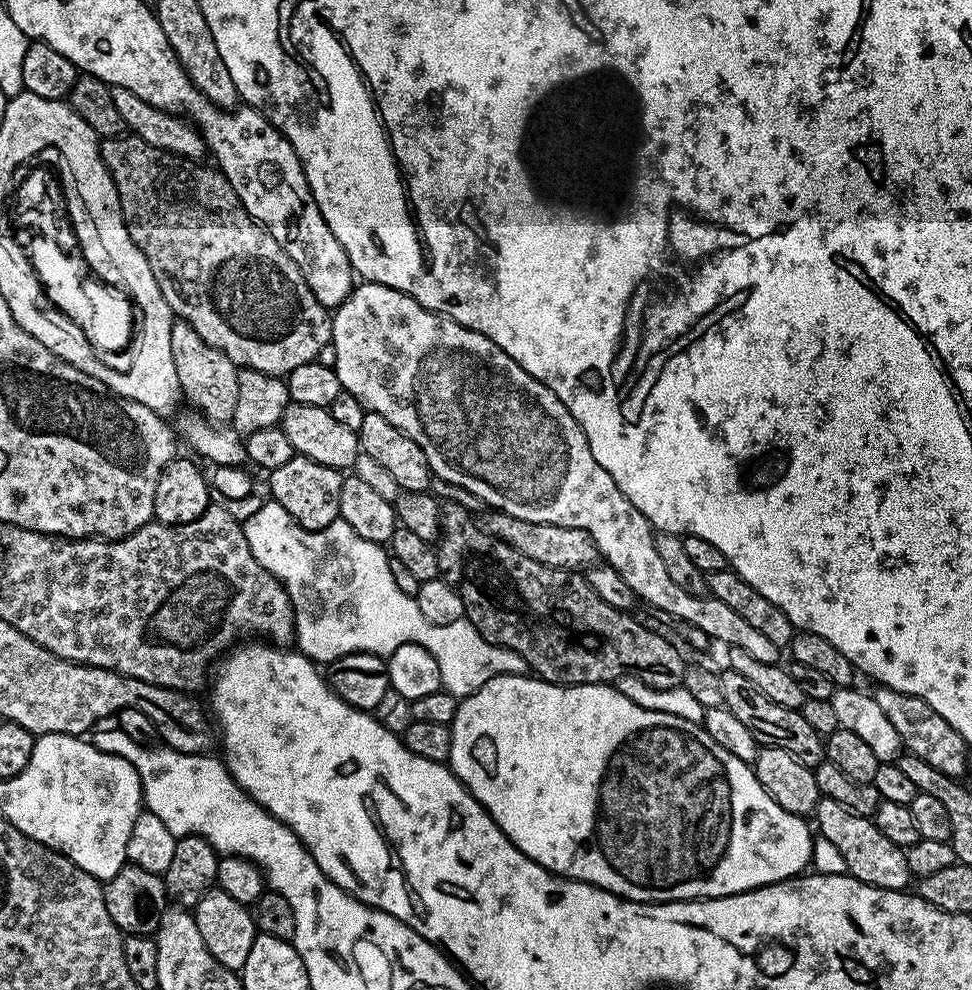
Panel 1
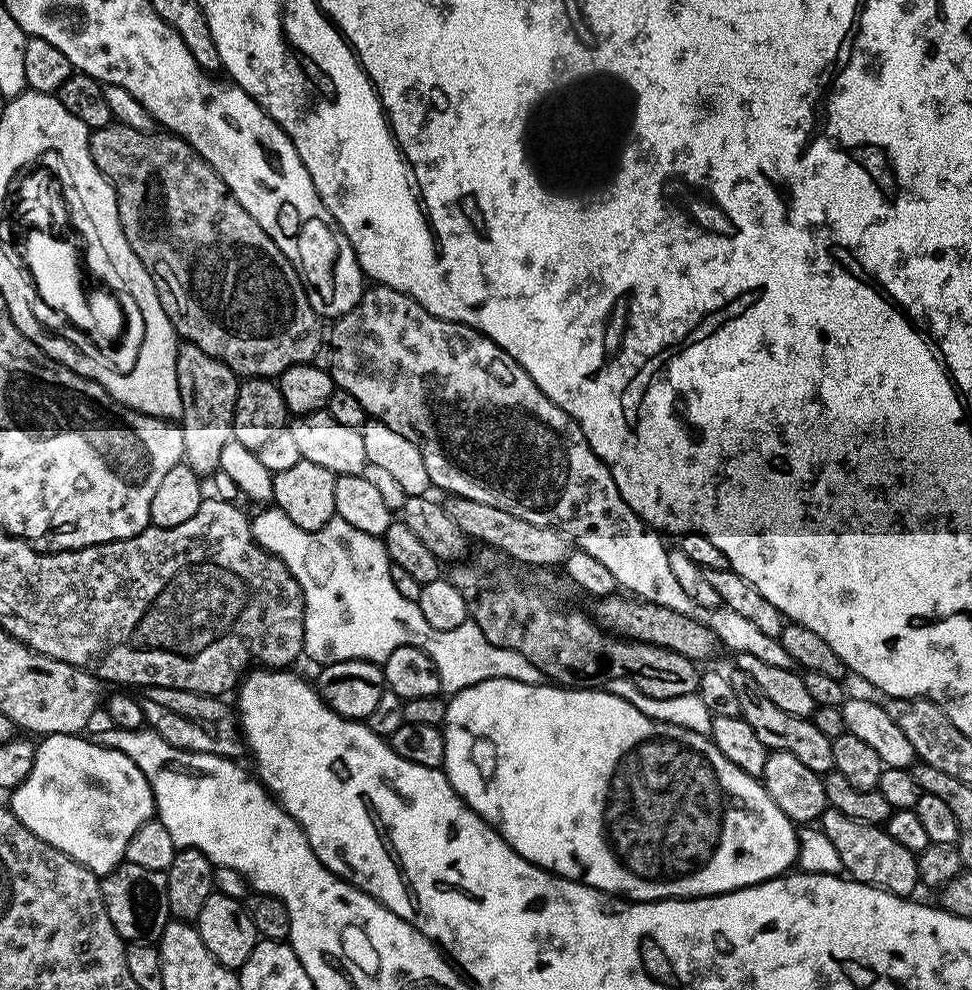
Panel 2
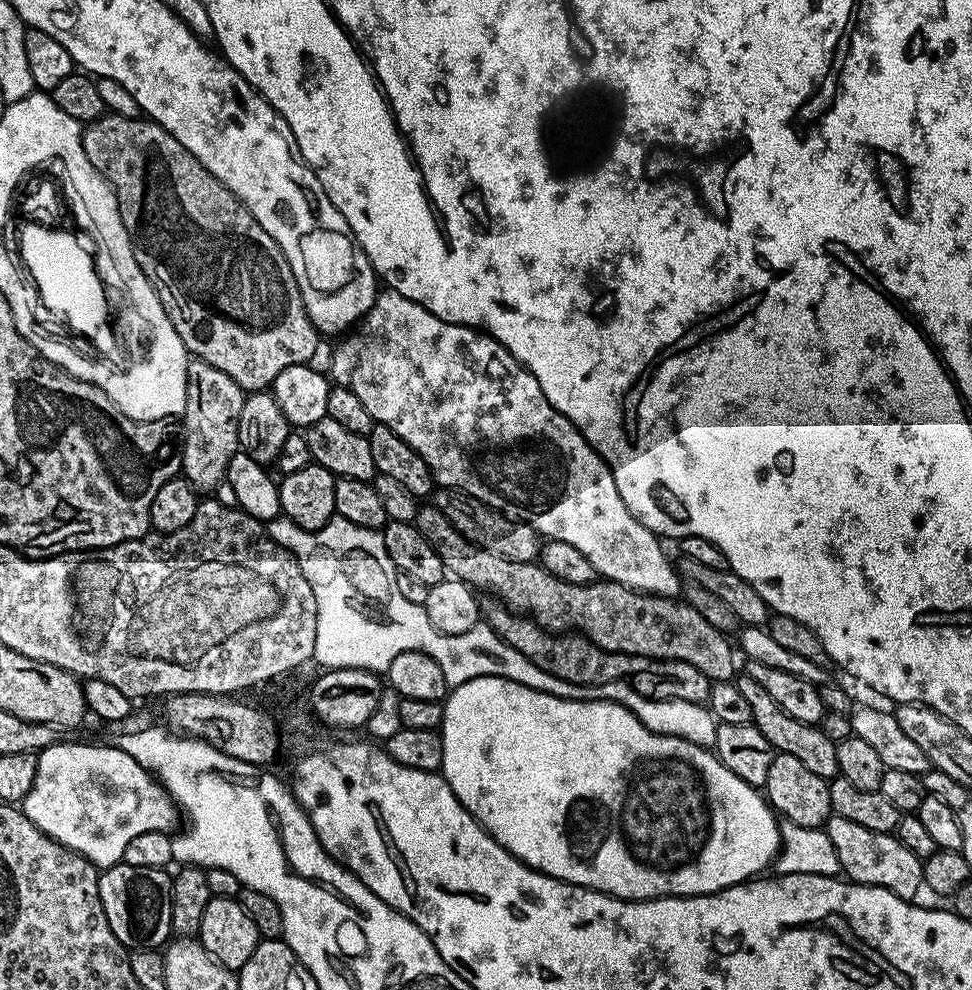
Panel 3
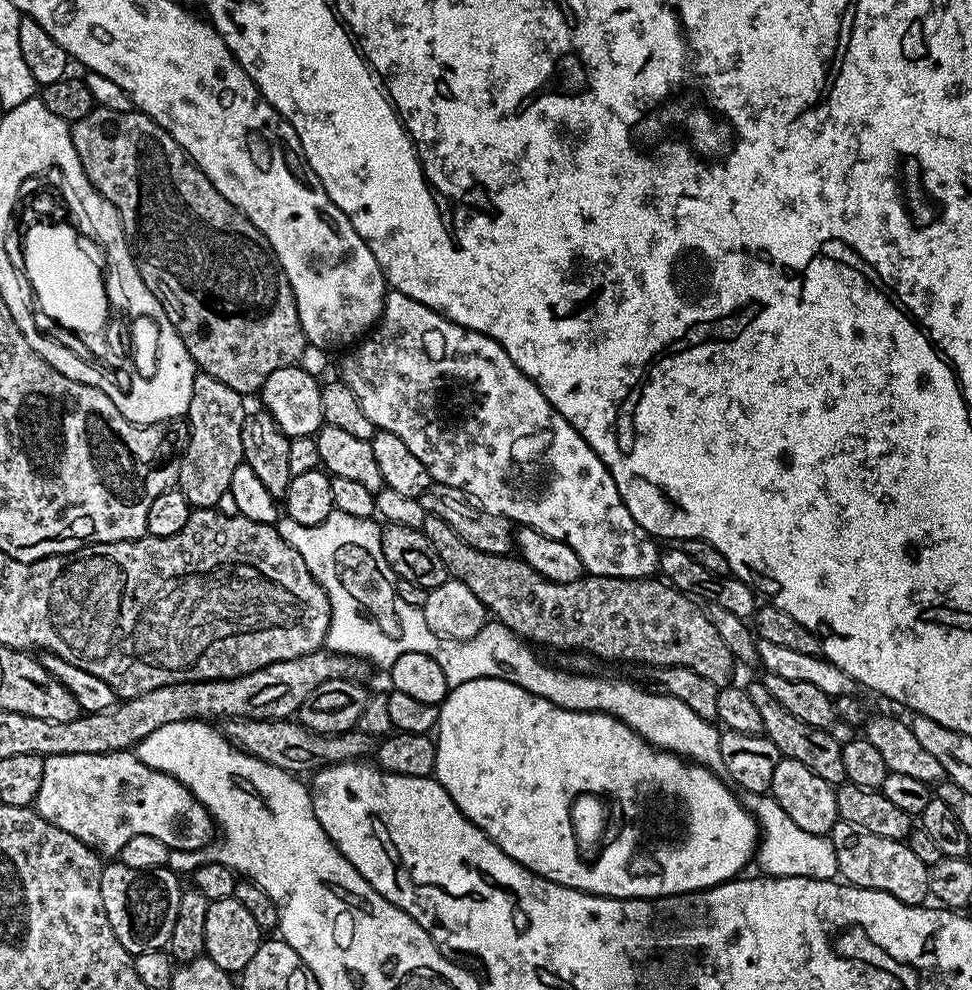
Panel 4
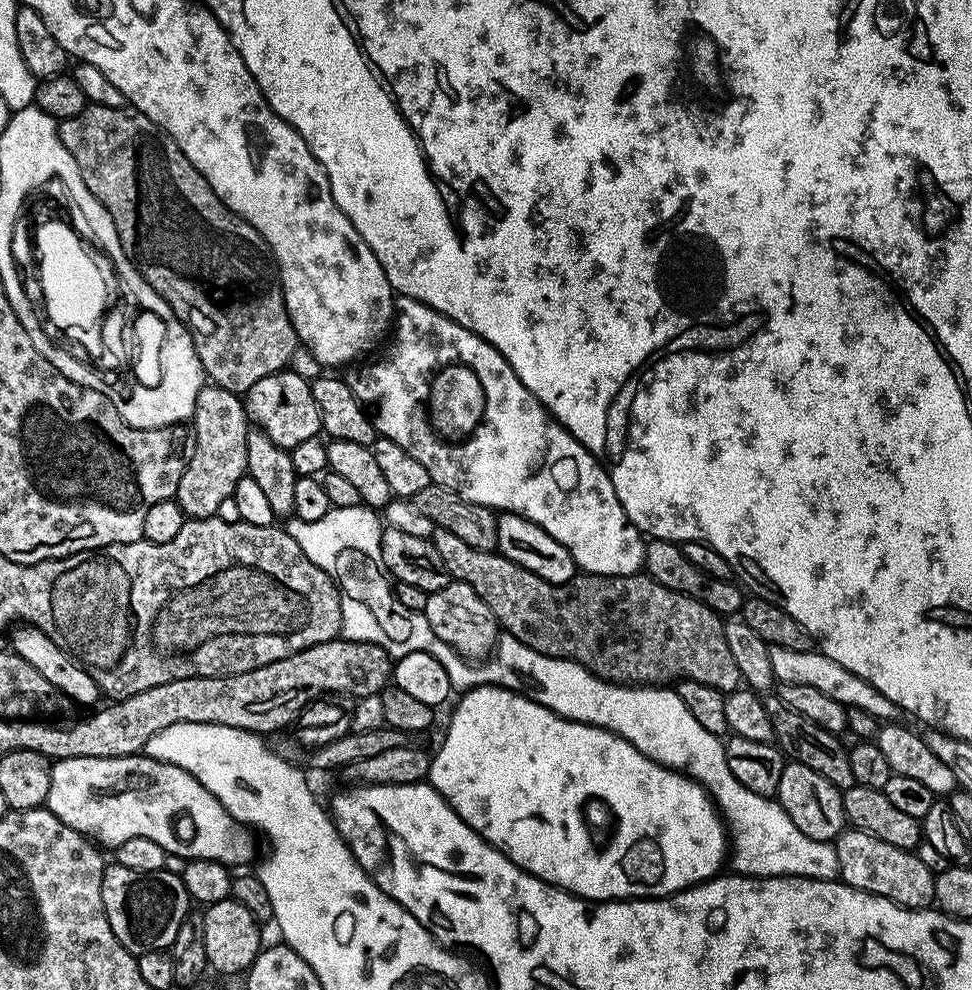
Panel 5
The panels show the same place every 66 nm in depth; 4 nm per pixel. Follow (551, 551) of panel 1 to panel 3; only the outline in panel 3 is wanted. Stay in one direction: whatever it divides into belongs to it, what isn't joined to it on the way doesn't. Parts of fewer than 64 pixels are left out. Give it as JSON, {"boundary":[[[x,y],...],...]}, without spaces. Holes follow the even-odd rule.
{"boundary":[[[437,487],[430,500],[434,507],[446,514],[446,522],[450,522],[458,534],[465,536],[470,544],[490,550],[490,554],[498,554],[498,558],[510,558],[510,562],[533,562],[541,555],[542,537],[525,520],[505,516],[497,508],[491,508],[465,492],[457,492],[455,488]]]}

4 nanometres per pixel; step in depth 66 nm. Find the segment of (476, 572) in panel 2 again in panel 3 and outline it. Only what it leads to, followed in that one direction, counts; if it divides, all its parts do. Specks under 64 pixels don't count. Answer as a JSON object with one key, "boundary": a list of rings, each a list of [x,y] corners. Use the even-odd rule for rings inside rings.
{"boundary":[[[495,598],[483,601],[482,620],[492,627],[494,634],[498,634],[502,642],[514,646],[518,654],[526,654],[526,658],[530,658],[534,666],[571,684],[591,686],[622,680],[648,700],[681,700],[707,705],[710,698],[713,681],[709,680],[706,674],[702,674],[698,666],[690,666],[690,662],[607,652],[594,646],[594,642],[590,642],[582,635],[547,632],[542,626],[535,624],[529,616],[520,616],[517,612],[510,611],[505,604],[501,604]]]}

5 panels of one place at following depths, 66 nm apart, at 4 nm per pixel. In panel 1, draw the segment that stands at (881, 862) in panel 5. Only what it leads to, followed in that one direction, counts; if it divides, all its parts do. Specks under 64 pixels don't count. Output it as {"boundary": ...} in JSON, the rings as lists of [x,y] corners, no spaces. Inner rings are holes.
{"boundary":[[[821,796],[814,813],[814,828],[819,836],[827,838],[837,848],[838,854],[846,862],[847,875],[858,882],[895,892],[903,892],[909,887],[908,880],[913,879],[913,874],[908,865],[908,853],[882,835],[875,819],[855,816],[844,809],[842,802]]]}

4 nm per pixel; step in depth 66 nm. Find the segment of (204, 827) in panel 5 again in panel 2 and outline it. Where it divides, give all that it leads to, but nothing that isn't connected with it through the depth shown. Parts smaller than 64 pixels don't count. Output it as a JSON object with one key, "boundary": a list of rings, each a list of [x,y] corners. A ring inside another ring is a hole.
{"boundary":[[[80,734],[43,737],[36,750],[34,770],[30,770],[30,778],[11,789],[10,796],[10,811],[26,830],[30,830],[38,838],[42,838],[42,842],[54,846],[71,860],[77,860],[101,878],[114,871],[124,860],[124,851],[130,838],[134,838],[134,830],[153,819],[156,810],[152,791],[142,770],[138,770],[138,766],[134,766],[134,762],[130,762],[126,754],[93,744],[91,739]]]}

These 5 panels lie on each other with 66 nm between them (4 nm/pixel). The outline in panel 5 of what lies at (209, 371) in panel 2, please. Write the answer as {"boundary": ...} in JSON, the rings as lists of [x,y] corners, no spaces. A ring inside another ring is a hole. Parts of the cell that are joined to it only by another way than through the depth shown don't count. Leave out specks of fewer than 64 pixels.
{"boundary":[[[211,382],[205,383],[198,394],[190,428],[194,433],[194,451],[187,457],[174,499],[185,517],[205,520],[207,516],[216,515],[218,506],[226,498],[234,496],[239,480],[246,476],[250,417],[245,401],[237,393],[222,390]]]}

